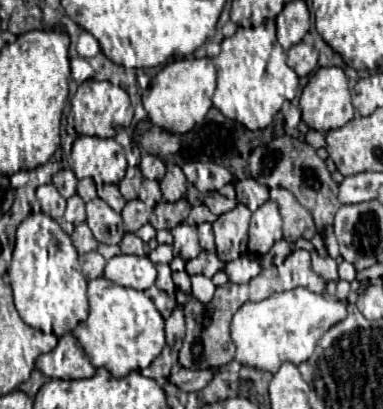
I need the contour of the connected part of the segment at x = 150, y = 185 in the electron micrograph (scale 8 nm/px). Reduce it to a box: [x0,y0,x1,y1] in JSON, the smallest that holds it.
[138,180,162,208]

